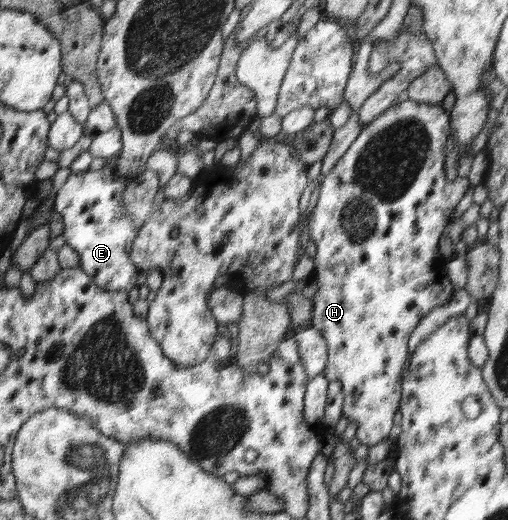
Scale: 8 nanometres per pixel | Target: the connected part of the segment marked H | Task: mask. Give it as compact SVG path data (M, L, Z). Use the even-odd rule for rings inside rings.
M403 98L401 104L392 106L380 117L373 119L373 122L365 125L361 133L357 135L357 139L351 143L351 147L343 153L343 157L337 161L329 174L325 175L317 204L308 219L310 240L317 248L317 255L310 260L313 264L311 272L313 278L316 279L316 285L318 285L316 287L318 290L312 297L313 313L310 326L321 332L327 342L328 349L328 358L322 373L329 382L335 380L341 382L343 394L345 394L342 417L347 417L351 423L356 423L355 437L359 439L361 444L369 447L383 441L393 427L393 415L399 409L399 401L402 398L402 377L399 377L399 375L403 371L405 361L411 358L409 351L407 351L409 333L432 309L447 305L453 299L454 290L448 284L447 277L441 275L442 266L438 265L444 264L441 255L441 239L445 239L445 235L449 235L451 214L471 185L468 177L458 177L455 181L447 179L447 169L444 167L444 163L445 158L447 158L448 139L451 135L449 123L450 117L443 107L429 105L429 103L417 103L408 98Z

